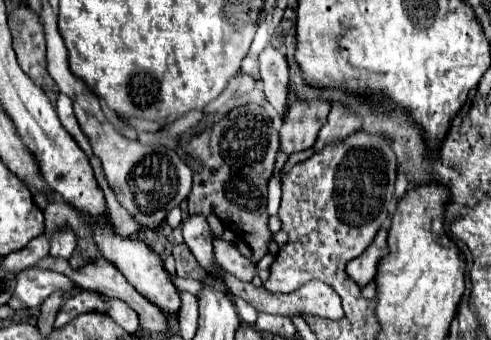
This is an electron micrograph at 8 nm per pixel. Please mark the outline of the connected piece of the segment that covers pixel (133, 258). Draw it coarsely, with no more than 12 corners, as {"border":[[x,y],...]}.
{"border":[[96,231],[112,261],[148,301],[178,313],[180,295],[144,241]]}

